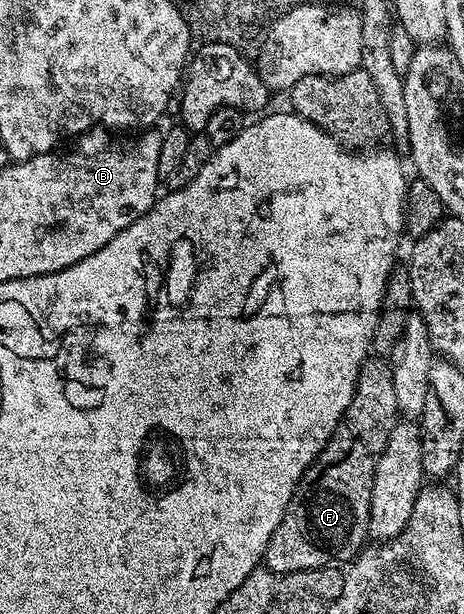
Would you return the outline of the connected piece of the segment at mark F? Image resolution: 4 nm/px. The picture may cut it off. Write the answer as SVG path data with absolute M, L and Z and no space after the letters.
M338 430L294 489L283 521L279 521L279 529L271 533L264 566L275 576L284 577L307 569L345 565L356 559L370 538L374 466L371 452L348 430Z

